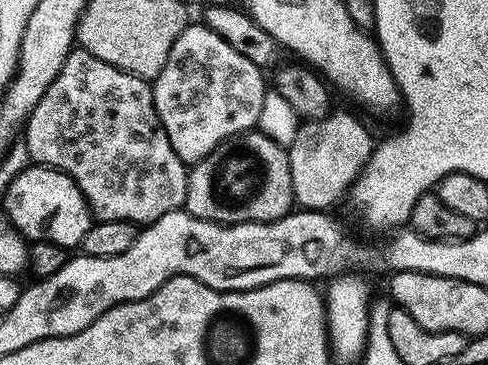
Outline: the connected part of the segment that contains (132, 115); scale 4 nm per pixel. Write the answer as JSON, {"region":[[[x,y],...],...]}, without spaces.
{"region":[[[82,47],[71,50],[57,79],[49,83],[49,91],[45,91],[37,107],[33,107],[27,117],[26,133],[30,160],[68,173],[100,221],[133,221],[146,227],[161,219],[161,215],[169,215],[187,204],[189,166],[173,151],[173,143],[169,143],[169,135],[157,115],[152,82],[105,63],[105,59],[89,55]]]}

